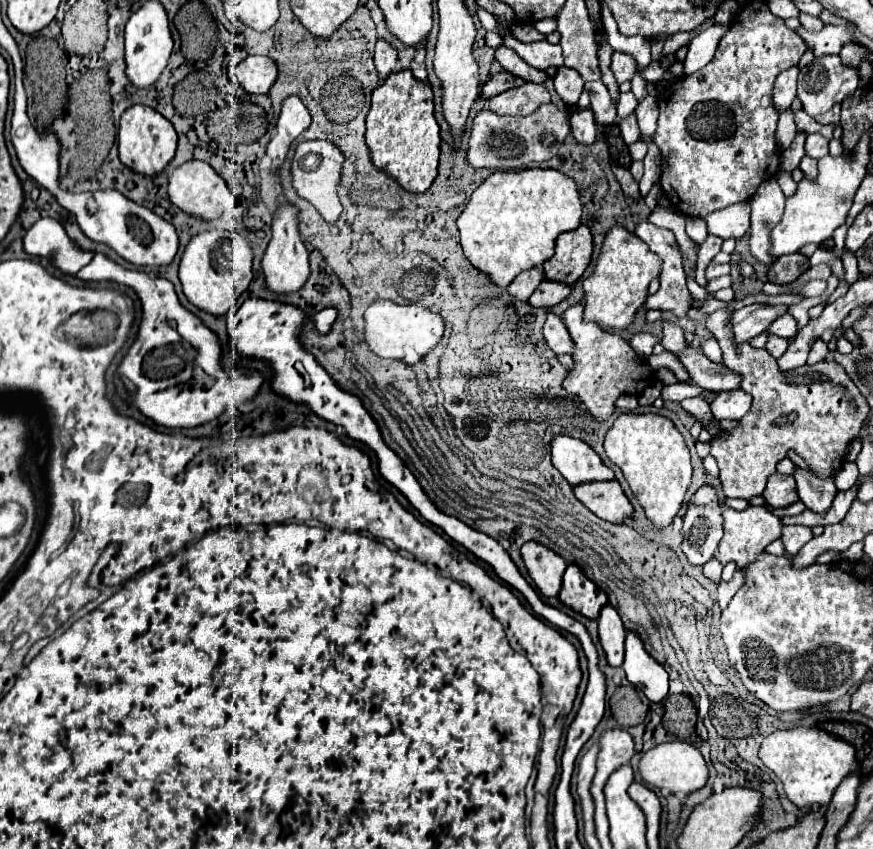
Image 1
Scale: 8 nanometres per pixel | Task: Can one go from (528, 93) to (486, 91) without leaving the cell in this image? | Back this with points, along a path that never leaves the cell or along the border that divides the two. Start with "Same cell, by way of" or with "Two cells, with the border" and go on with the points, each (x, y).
Two cells, with the border (488, 101), (488, 99), (494, 98), (497, 94), (501, 94), (501, 92), (522, 86), (526, 81)

